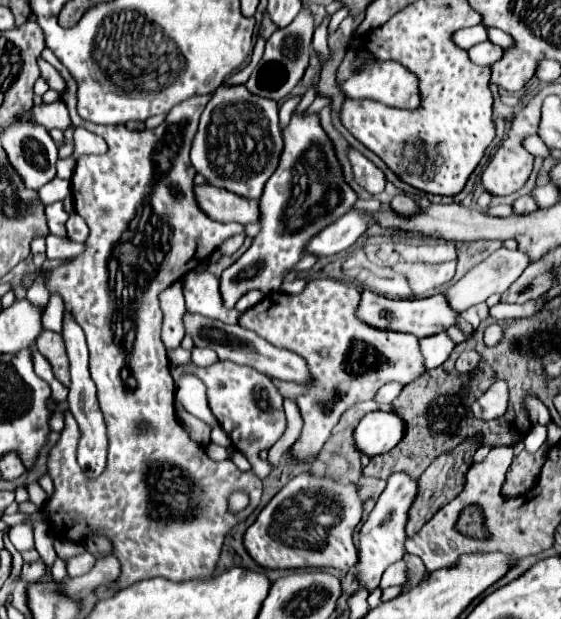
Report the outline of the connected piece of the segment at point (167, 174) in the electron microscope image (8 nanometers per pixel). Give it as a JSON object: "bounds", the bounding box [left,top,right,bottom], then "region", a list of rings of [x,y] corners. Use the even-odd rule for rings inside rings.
{"bounds":[19,49,259,589],"region":[[[51,49],[41,53],[63,77],[65,91],[63,101],[69,109],[73,125],[81,125],[87,131],[103,137],[109,145],[105,155],[81,155],[77,159],[75,173],[71,177],[71,195],[75,211],[85,219],[91,233],[87,239],[87,251],[77,255],[69,265],[59,265],[53,269],[49,283],[63,295],[65,309],[69,309],[85,331],[89,347],[89,371],[97,385],[99,407],[107,425],[109,439],[109,461],[107,471],[99,479],[81,477],[77,465],[77,445],[79,445],[79,425],[69,413],[65,413],[65,427],[59,441],[49,451],[47,467],[53,477],[53,493],[47,503],[39,509],[35,503],[19,503],[19,513],[41,513],[49,521],[53,537],[83,543],[89,537],[107,537],[113,545],[113,555],[121,563],[121,575],[115,579],[117,589],[125,589],[141,579],[167,577],[171,581],[191,581],[213,577],[223,547],[223,537],[227,531],[251,515],[259,505],[259,477],[253,471],[239,471],[231,459],[213,461],[205,449],[191,441],[175,417],[175,383],[167,367],[167,353],[161,341],[163,313],[159,309],[157,295],[171,283],[183,279],[183,275],[213,253],[231,235],[243,233],[243,225],[231,223],[223,225],[211,221],[203,211],[199,211],[193,197],[193,177],[195,169],[189,161],[191,141],[197,131],[199,117],[211,95],[201,95],[175,105],[165,121],[155,129],[131,131],[125,125],[97,125],[79,117],[77,113],[77,83],[69,71],[59,63]],[[139,419],[145,419],[151,427],[147,433],[137,433]],[[243,491],[249,495],[249,505],[233,513],[229,509],[229,495]]]}

